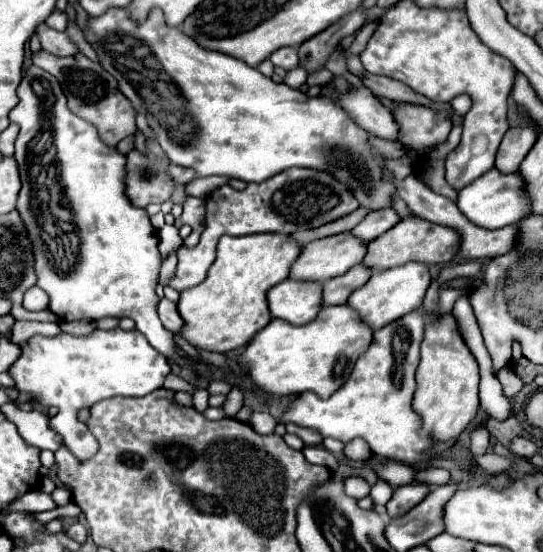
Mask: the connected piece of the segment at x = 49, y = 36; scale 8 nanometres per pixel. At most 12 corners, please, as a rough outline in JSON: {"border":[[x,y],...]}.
{"border":[[37,26],[41,48],[55,56],[75,56],[67,32]]}

